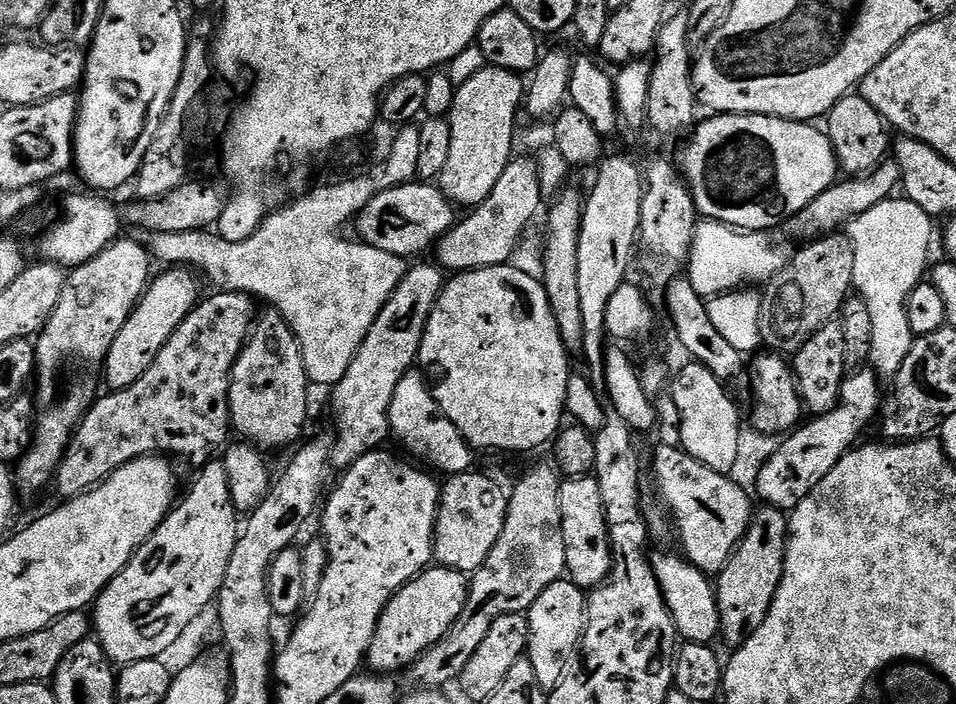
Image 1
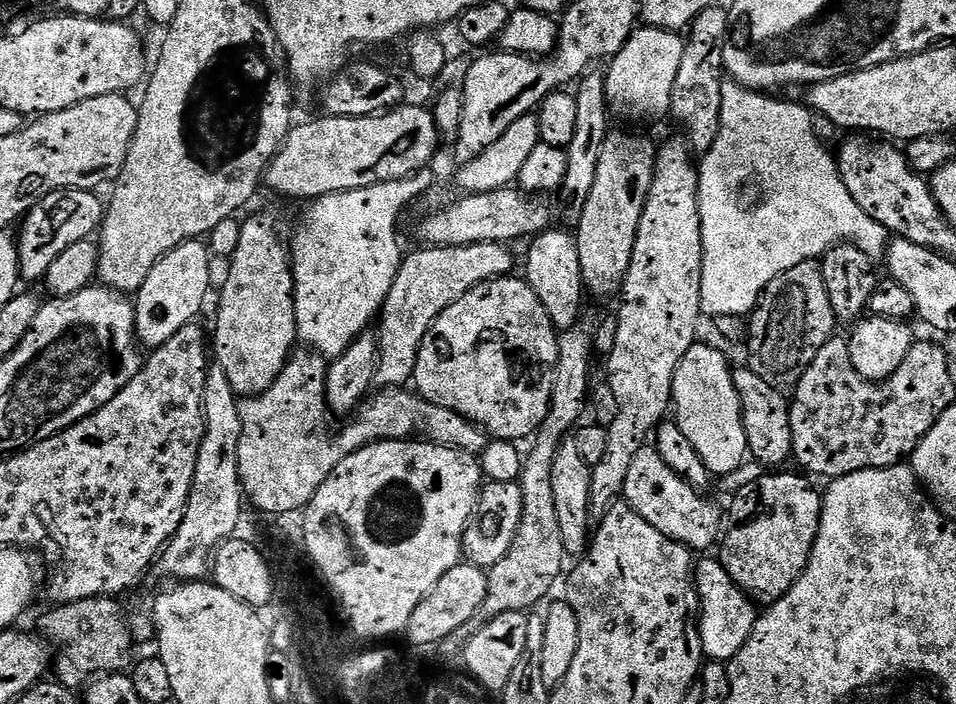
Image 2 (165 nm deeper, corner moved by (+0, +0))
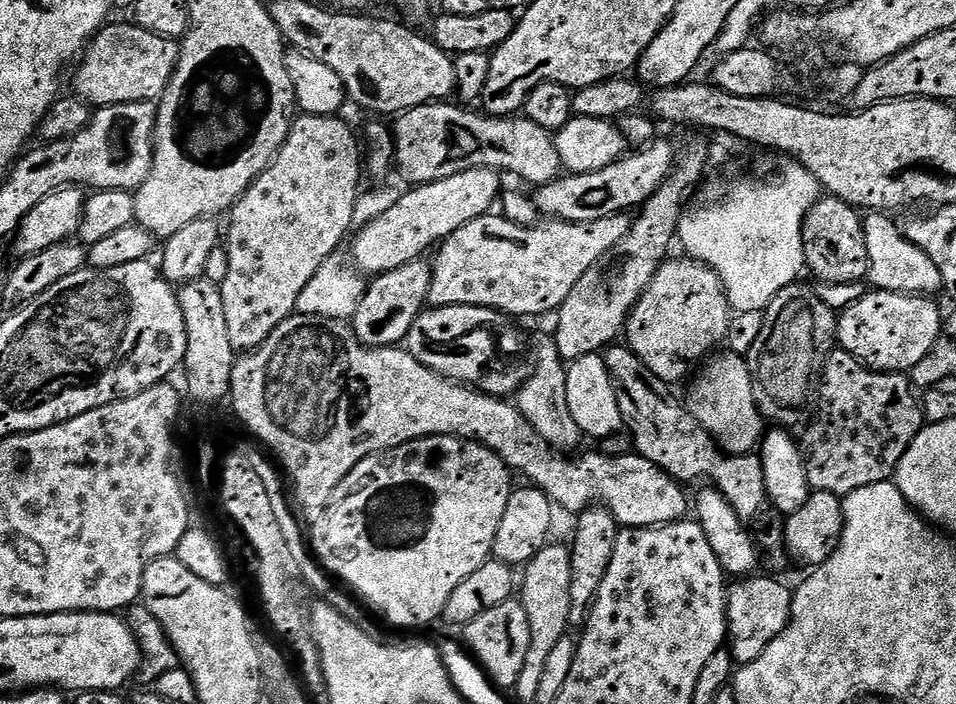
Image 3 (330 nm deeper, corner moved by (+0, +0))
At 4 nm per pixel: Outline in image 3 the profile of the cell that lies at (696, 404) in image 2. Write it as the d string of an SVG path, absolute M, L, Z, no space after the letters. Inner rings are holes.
M732 352L720 355L713 355L695 373L696 381L688 392L686 407L729 456L747 456L759 445L766 431L766 421L756 403L747 359L743 355L735 356Z

